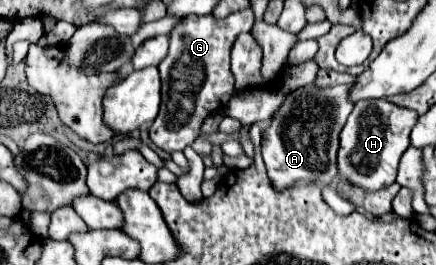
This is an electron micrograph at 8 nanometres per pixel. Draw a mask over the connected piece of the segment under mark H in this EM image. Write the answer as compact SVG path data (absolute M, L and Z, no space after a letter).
M387 99L359 101L353 107L343 131L339 147L339 175L357 187L367 191L383 189L395 183L399 159L409 147L409 133L417 123L419 115L413 109L397 107Z

